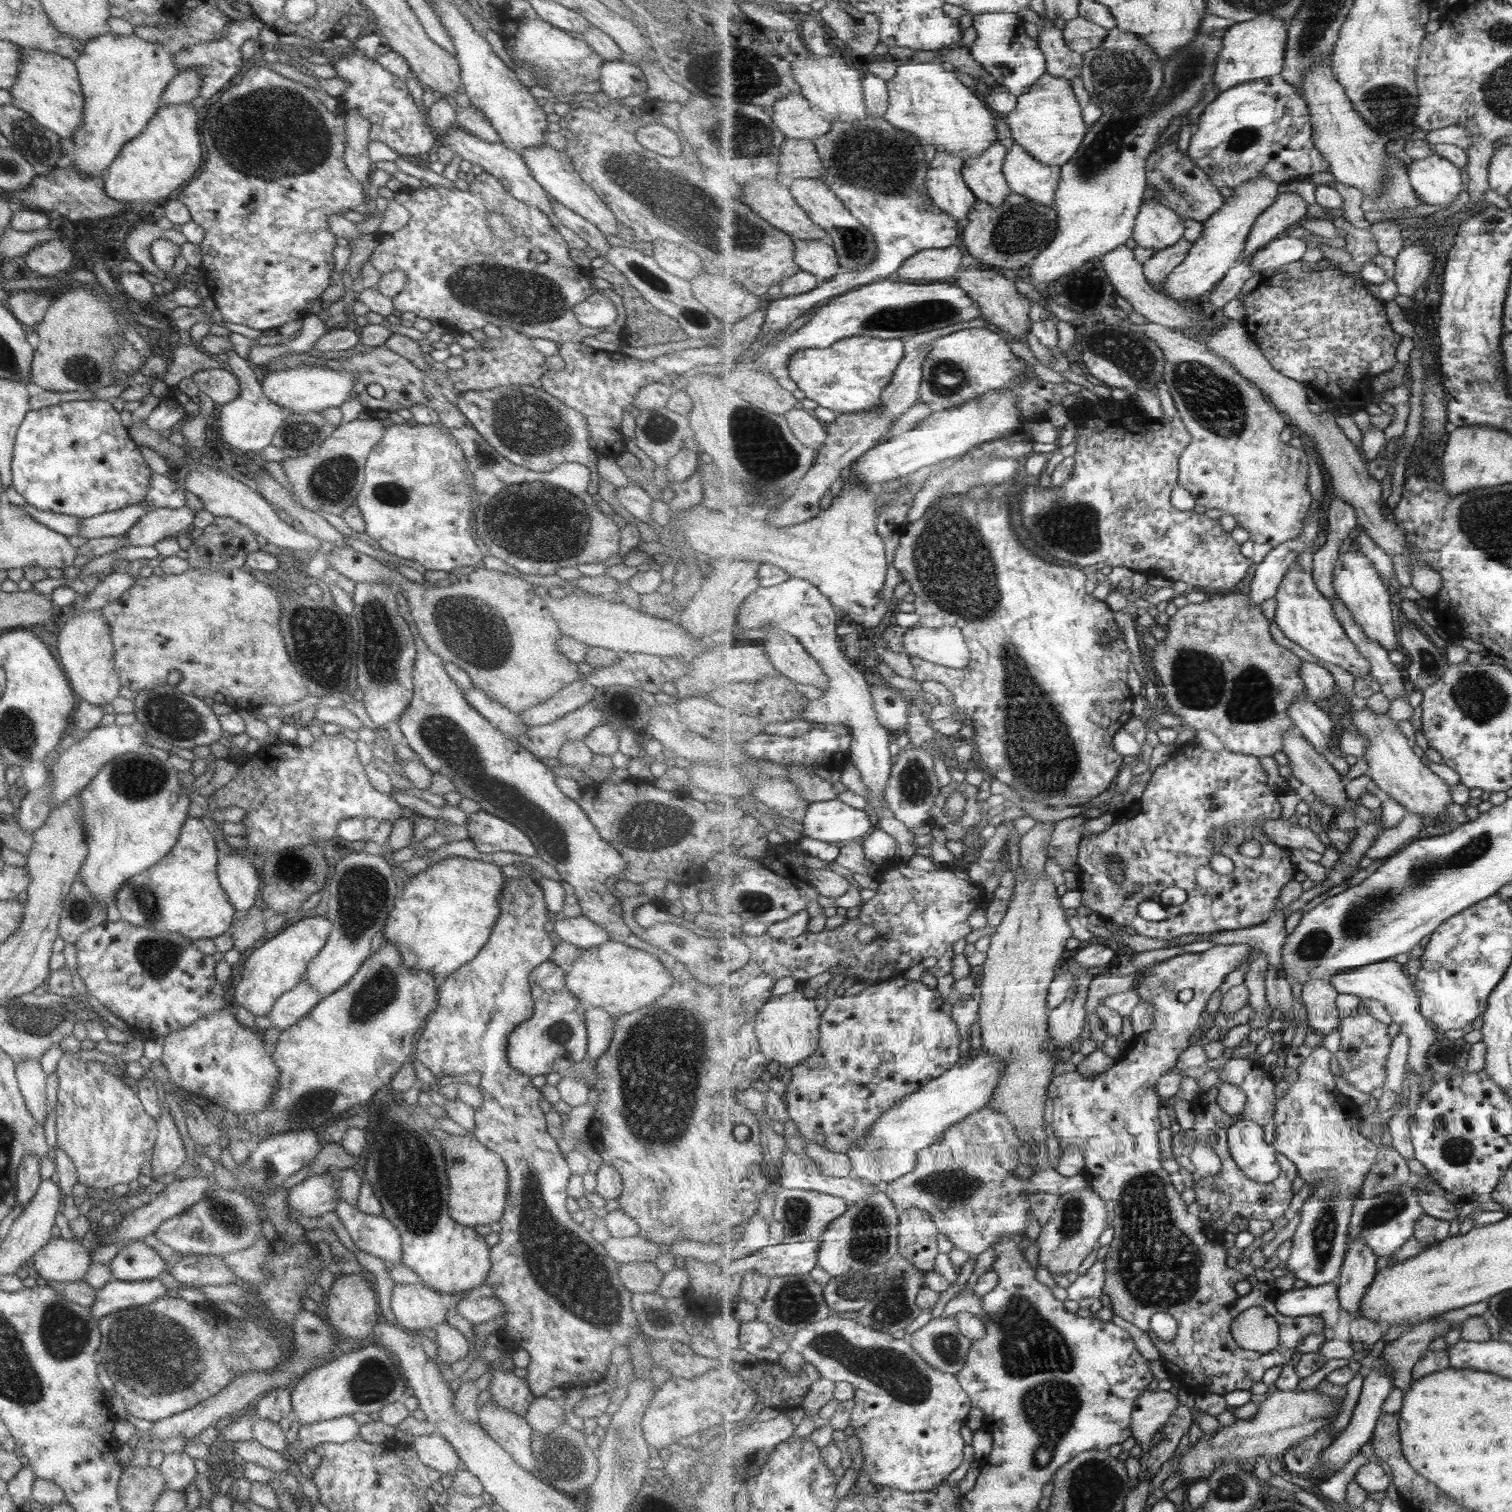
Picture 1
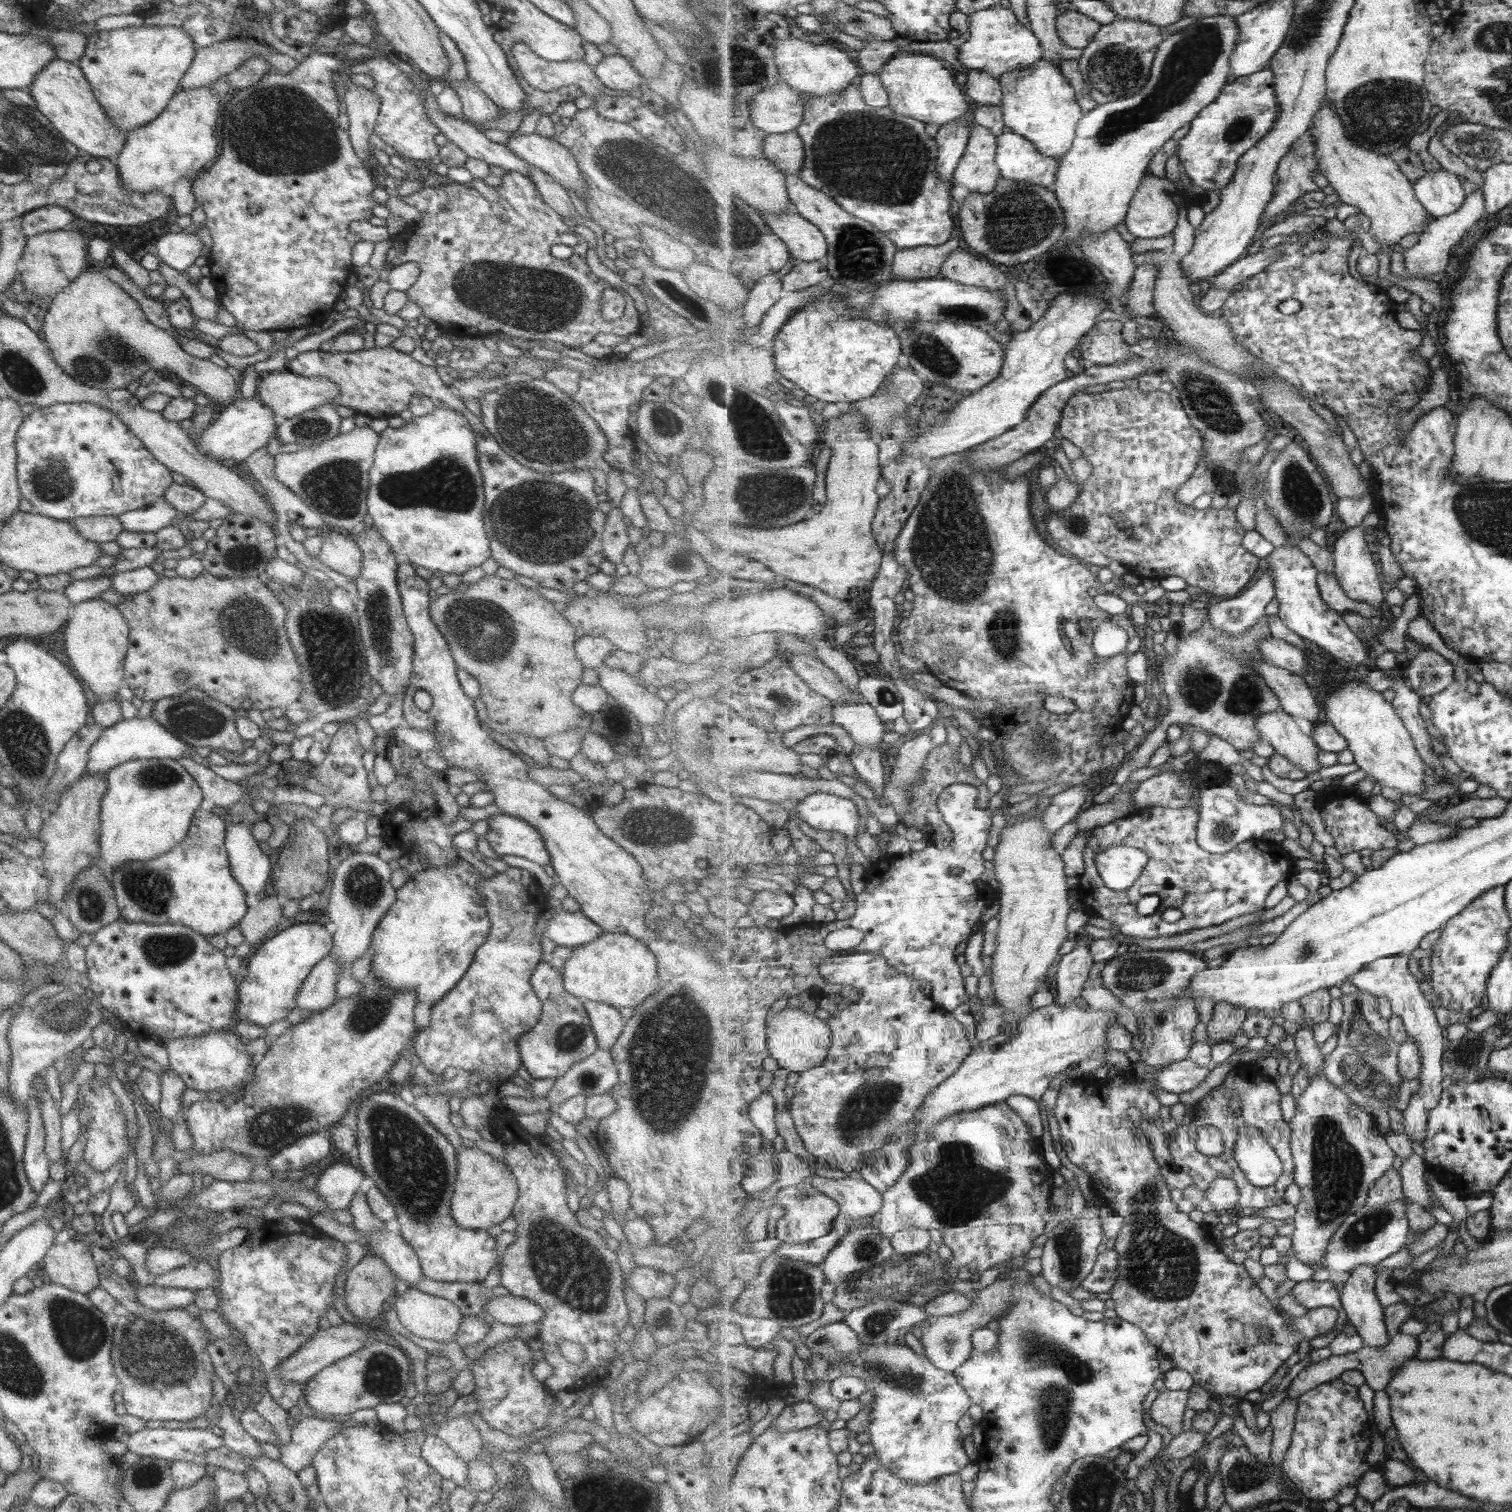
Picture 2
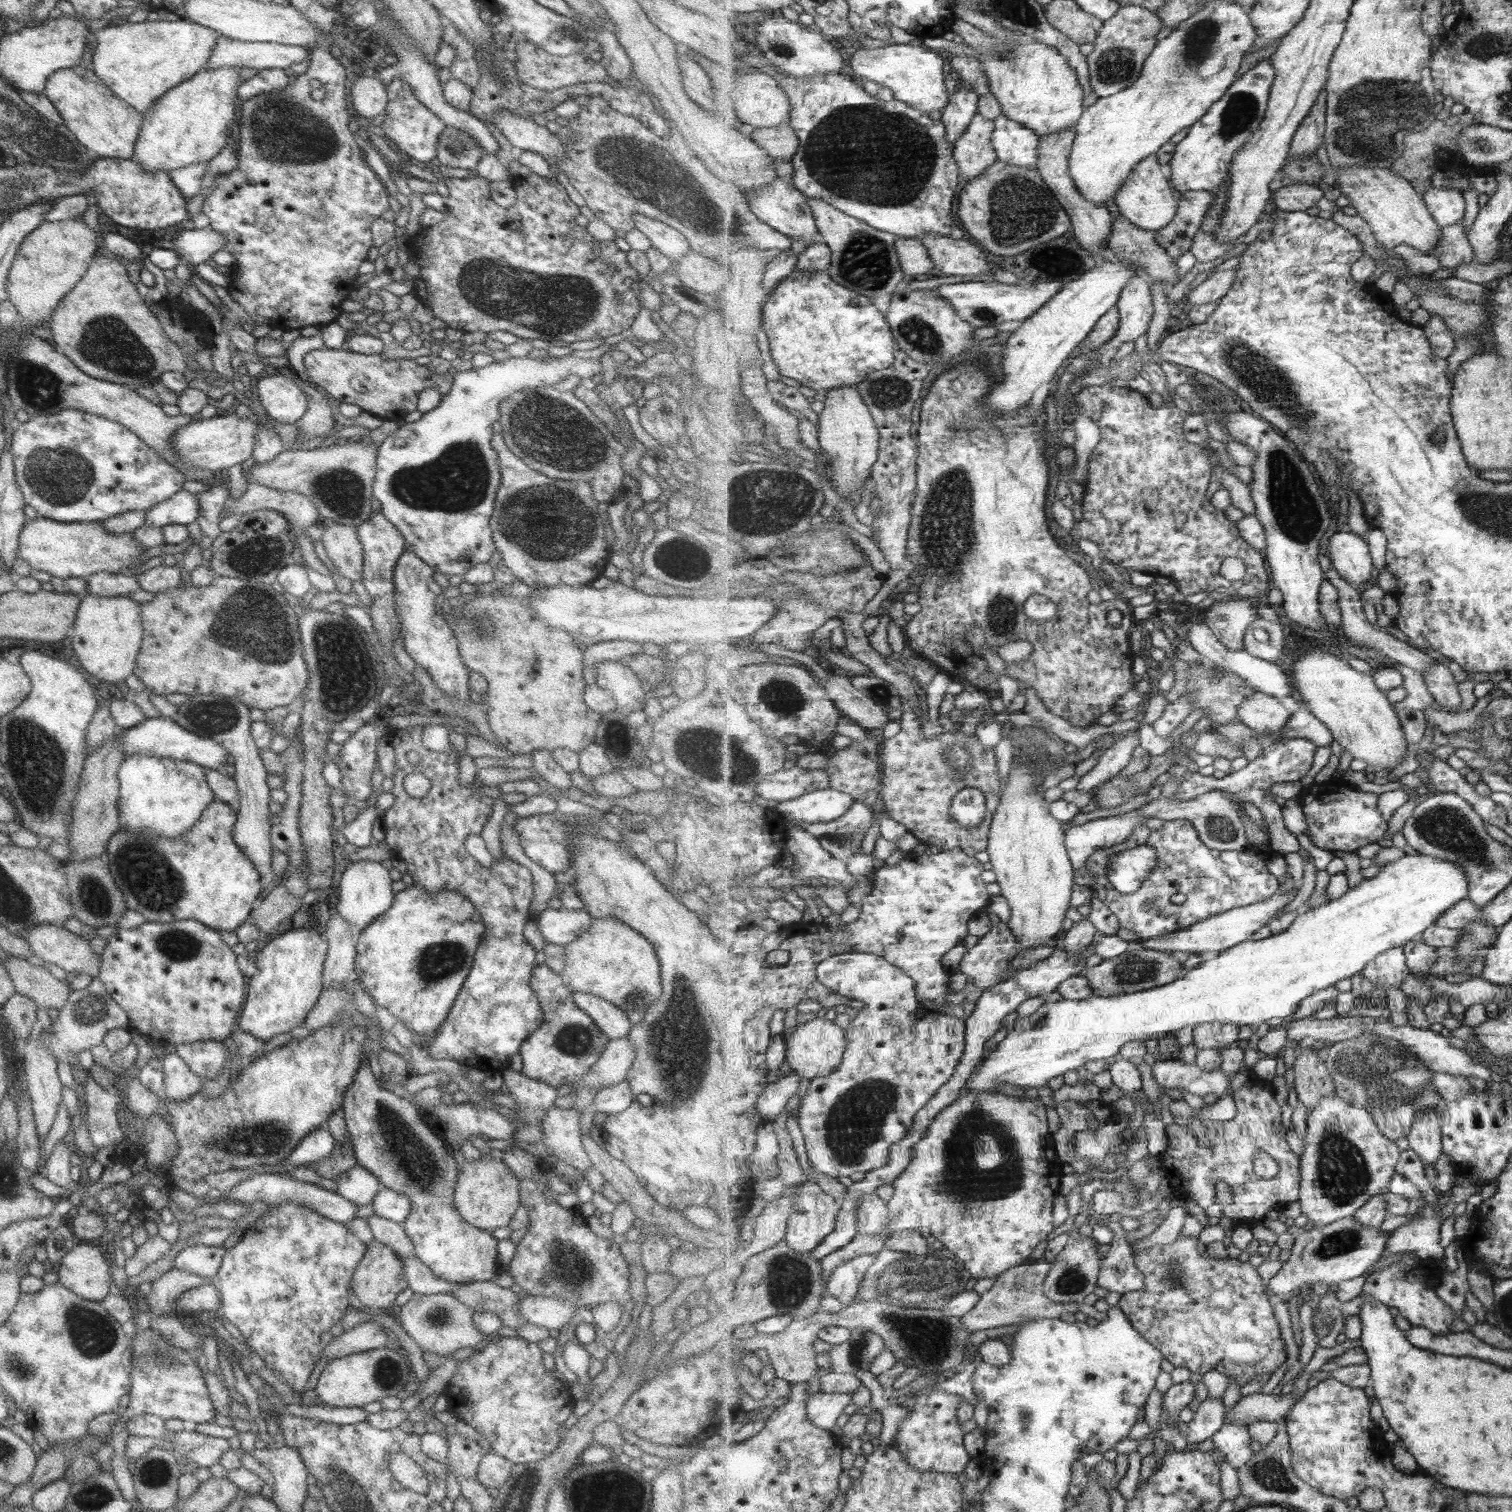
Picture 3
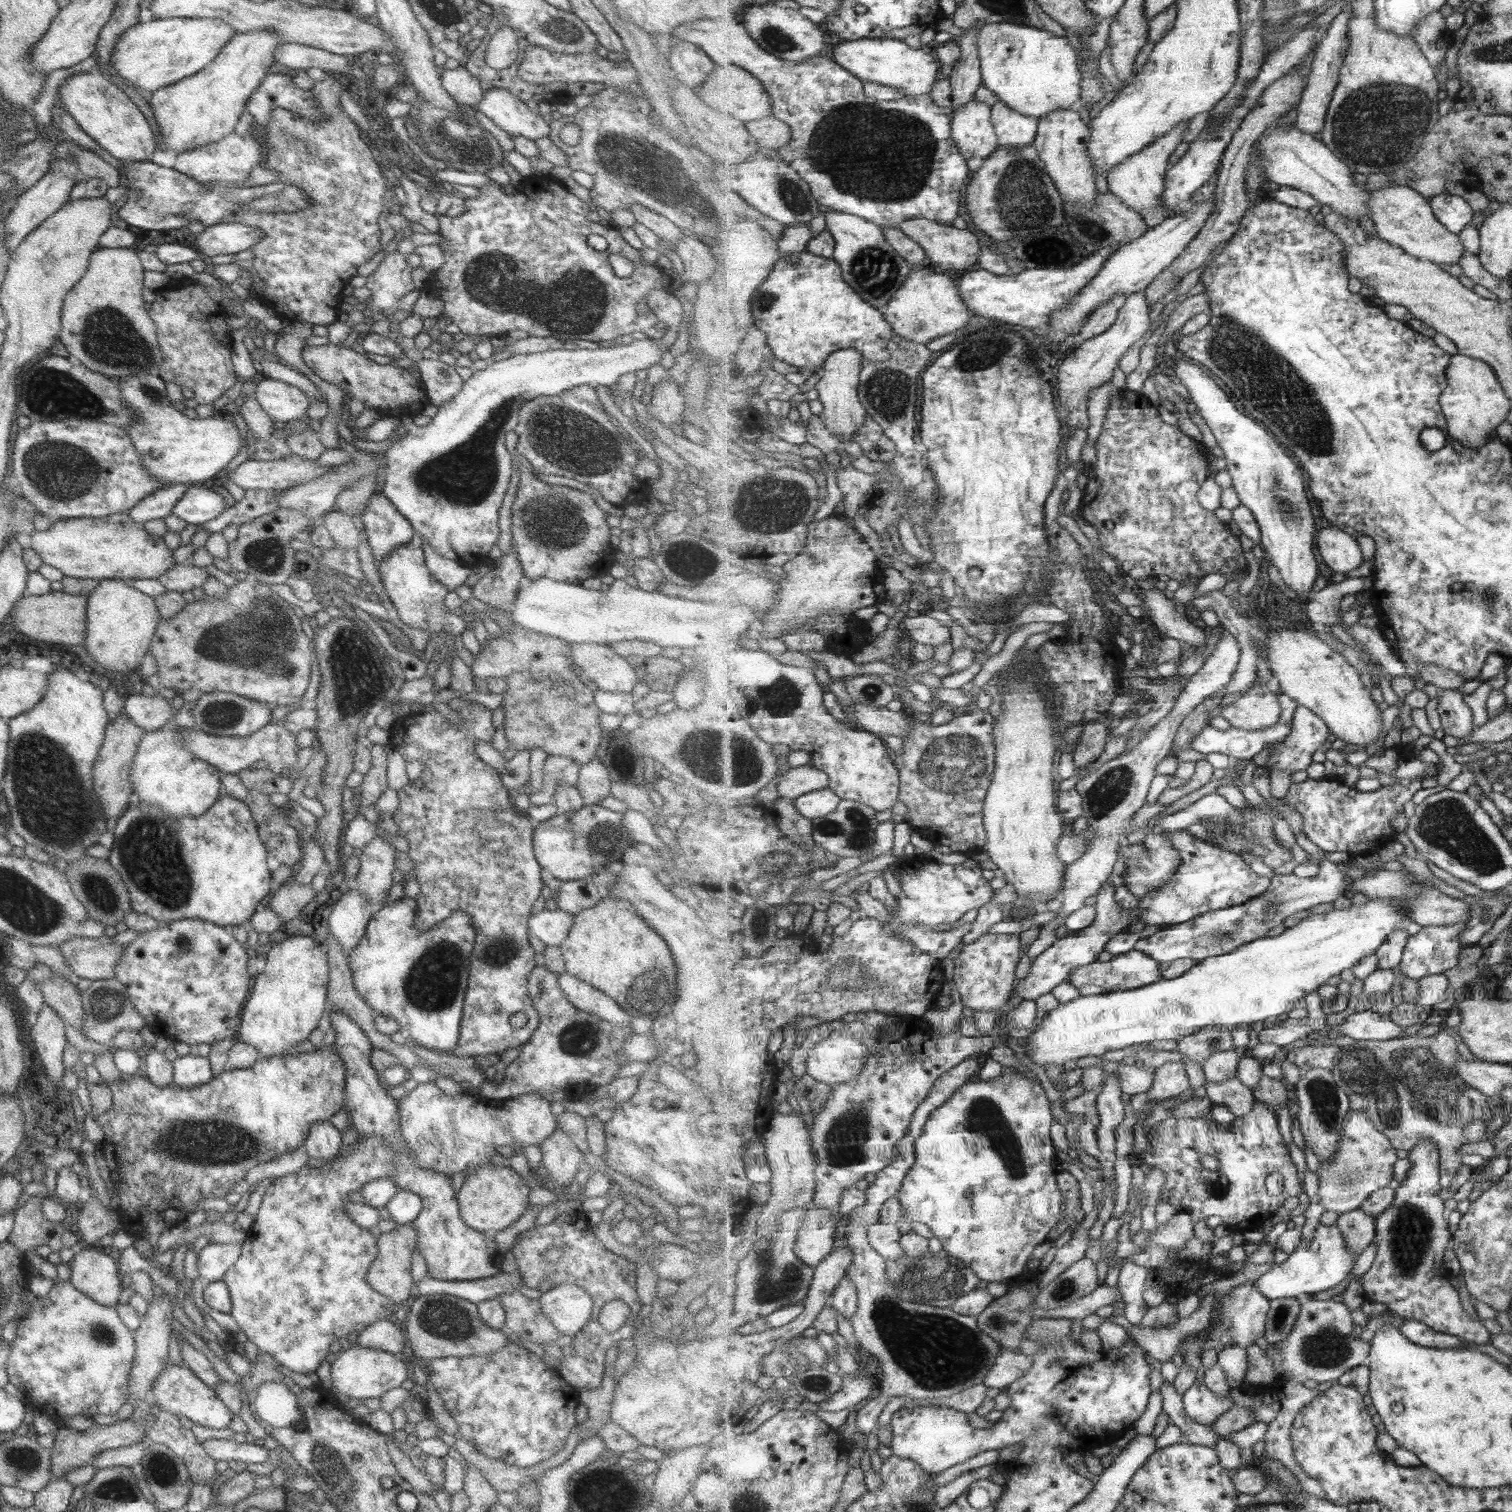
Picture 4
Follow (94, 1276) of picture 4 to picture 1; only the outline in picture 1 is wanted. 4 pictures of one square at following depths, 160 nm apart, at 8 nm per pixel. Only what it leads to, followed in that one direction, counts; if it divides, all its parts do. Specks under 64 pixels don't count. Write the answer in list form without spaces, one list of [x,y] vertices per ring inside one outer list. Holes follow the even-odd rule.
[[[51,1238],[33,1259],[33,1270],[44,1281],[69,1283],[81,1281],[87,1273],[89,1250],[77,1241]]]

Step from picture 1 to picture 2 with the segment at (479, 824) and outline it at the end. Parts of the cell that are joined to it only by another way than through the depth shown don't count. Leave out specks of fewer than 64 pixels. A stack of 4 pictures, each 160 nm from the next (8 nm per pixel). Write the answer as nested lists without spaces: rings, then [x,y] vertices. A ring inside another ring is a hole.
[[[506,814],[487,818],[489,831],[484,835],[495,855],[516,856],[540,867],[549,865],[540,834],[524,820]]]

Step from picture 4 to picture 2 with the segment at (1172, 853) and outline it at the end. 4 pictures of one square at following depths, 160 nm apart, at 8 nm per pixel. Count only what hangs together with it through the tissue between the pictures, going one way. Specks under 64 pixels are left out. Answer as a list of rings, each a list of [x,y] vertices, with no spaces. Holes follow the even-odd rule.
[[[1129,845],[1107,848],[1094,860],[1098,874],[1117,892],[1131,888],[1150,863],[1150,857],[1142,849]]]

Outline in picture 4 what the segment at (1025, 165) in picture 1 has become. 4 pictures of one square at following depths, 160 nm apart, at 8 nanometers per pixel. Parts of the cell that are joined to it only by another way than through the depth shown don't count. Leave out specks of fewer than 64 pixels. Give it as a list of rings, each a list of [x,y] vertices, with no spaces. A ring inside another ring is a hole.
[[[1005,101],[992,106],[992,120],[1001,147],[1026,147],[1036,141],[1039,119],[1011,108]]]

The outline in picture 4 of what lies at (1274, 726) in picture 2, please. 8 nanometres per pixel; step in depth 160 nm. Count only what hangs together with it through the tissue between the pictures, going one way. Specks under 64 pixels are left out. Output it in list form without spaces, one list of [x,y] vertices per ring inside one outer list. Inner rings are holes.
[[[1262,658],[1258,662],[1258,678],[1255,687],[1243,693],[1233,703],[1224,707],[1219,713],[1234,728],[1259,731],[1279,723],[1281,706],[1279,706],[1278,689],[1272,687],[1273,671],[1268,661]]]

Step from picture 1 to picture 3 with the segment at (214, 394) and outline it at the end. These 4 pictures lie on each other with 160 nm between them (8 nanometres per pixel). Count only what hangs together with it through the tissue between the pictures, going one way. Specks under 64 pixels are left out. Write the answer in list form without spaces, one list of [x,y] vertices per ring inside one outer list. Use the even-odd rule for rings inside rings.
[[[102,252],[91,260],[81,279],[63,296],[49,317],[46,326],[51,329],[53,344],[55,344],[53,349],[66,356],[90,378],[111,384],[121,384],[133,391],[139,387],[151,386],[167,370],[181,372],[188,380],[199,378],[200,381],[205,381],[206,377],[188,369],[189,366],[185,364],[186,357],[179,350],[178,345],[168,339],[156,316],[149,311],[149,307],[145,306],[142,296],[137,293],[135,284],[127,277],[126,264],[125,261]]]

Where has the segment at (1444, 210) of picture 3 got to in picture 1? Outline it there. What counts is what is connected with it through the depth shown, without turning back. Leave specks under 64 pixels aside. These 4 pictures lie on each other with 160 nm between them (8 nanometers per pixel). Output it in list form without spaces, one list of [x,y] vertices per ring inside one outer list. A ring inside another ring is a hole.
[[[1437,153],[1425,160],[1414,160],[1408,171],[1420,200],[1431,206],[1451,204],[1465,189],[1461,168]]]

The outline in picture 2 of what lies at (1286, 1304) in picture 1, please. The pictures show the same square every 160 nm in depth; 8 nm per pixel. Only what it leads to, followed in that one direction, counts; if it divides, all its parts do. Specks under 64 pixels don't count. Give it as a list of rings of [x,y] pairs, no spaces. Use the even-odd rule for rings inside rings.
[[[1311,1279],[1297,1283],[1291,1291],[1293,1301],[1296,1301],[1309,1310],[1331,1307],[1339,1311],[1338,1322],[1334,1326],[1333,1332],[1311,1340],[1309,1343],[1312,1349],[1329,1347],[1331,1342],[1343,1332],[1345,1325],[1350,1322],[1347,1311],[1341,1302],[1340,1293],[1337,1292],[1335,1285],[1331,1283],[1331,1280],[1317,1282],[1317,1280]]]

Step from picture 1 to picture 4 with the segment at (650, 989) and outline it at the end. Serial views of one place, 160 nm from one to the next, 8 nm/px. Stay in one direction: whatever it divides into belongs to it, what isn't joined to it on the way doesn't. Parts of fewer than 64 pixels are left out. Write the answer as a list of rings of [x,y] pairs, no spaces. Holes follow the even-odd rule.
[[[602,898],[597,904],[572,915],[567,936],[558,949],[564,960],[565,973],[612,998],[630,1018],[647,1016],[651,1012],[655,1018],[675,1002],[675,992],[671,992],[675,988],[675,964],[667,952],[667,945],[625,901]]]

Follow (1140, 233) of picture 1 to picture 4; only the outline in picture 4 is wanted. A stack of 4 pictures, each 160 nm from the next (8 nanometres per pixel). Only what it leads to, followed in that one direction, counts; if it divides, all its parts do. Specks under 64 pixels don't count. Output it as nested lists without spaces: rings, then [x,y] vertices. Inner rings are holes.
[[[1189,121],[1179,123],[1173,130],[1166,132],[1166,135],[1155,139],[1149,147],[1129,156],[1123,163],[1111,169],[1107,176],[1109,190],[1120,196],[1125,204],[1140,212],[1150,228],[1158,227],[1164,220],[1177,214],[1177,211],[1164,208],[1163,193],[1166,190],[1166,176],[1171,167],[1171,155],[1184,143],[1189,123]]]

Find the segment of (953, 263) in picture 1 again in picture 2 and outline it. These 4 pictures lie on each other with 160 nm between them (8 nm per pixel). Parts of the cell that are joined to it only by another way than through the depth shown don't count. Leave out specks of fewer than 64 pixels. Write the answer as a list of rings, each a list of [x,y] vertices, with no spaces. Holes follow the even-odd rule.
[[[954,238],[942,246],[903,248],[898,250],[894,259],[894,274],[898,279],[937,279],[947,256],[957,250],[961,242]]]

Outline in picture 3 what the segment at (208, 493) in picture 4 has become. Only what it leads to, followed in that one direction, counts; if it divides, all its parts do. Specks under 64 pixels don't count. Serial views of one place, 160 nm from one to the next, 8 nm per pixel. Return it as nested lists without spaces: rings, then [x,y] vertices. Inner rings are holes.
[[[184,489],[146,509],[143,525],[161,528],[167,524],[189,525],[198,517],[200,506],[196,496]]]

